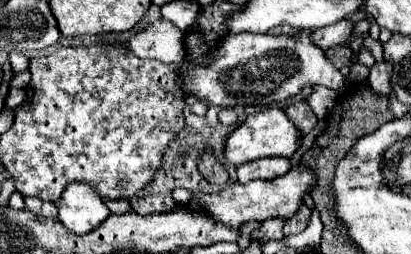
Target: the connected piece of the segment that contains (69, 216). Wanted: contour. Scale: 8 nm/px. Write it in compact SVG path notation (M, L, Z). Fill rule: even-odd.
M69 183L59 201L59 221L71 233L89 233L109 217L105 201L87 183Z

